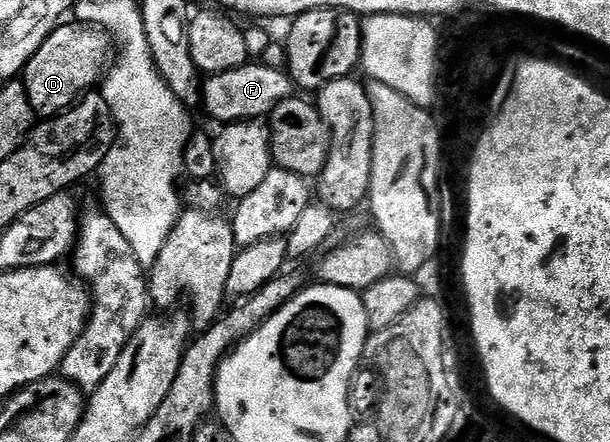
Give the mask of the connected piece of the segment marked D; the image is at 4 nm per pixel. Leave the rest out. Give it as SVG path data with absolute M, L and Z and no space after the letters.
M75 19L69 21L69 25L61 23L56 26L54 32L42 43L42 47L34 51L22 74L24 86L30 95L32 110L41 118L48 117L44 119L63 114L81 100L80 93L87 94L92 91L87 89L92 89L95 85L97 88L103 82L114 57L114 42L105 29L100 29L97 25L85 25L83 21Z

